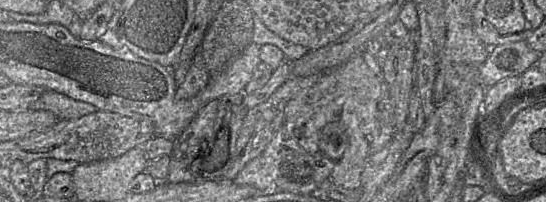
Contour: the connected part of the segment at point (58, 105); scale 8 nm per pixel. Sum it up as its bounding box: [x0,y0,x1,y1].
[30,90,98,119]

